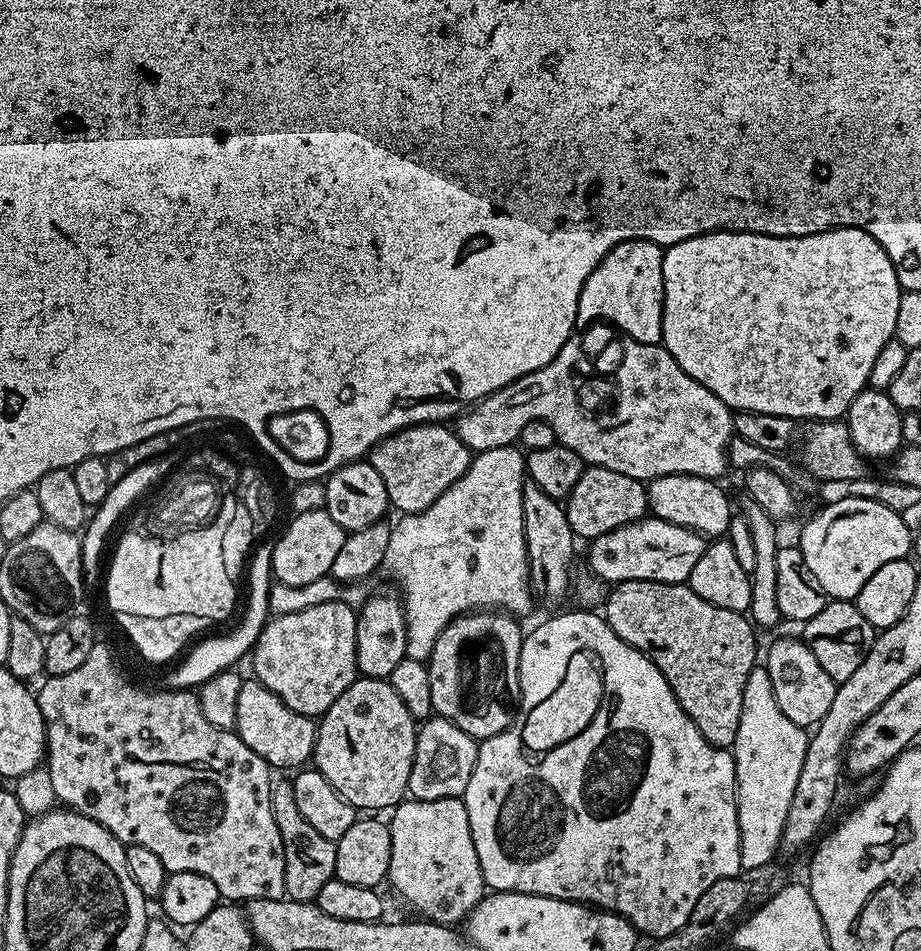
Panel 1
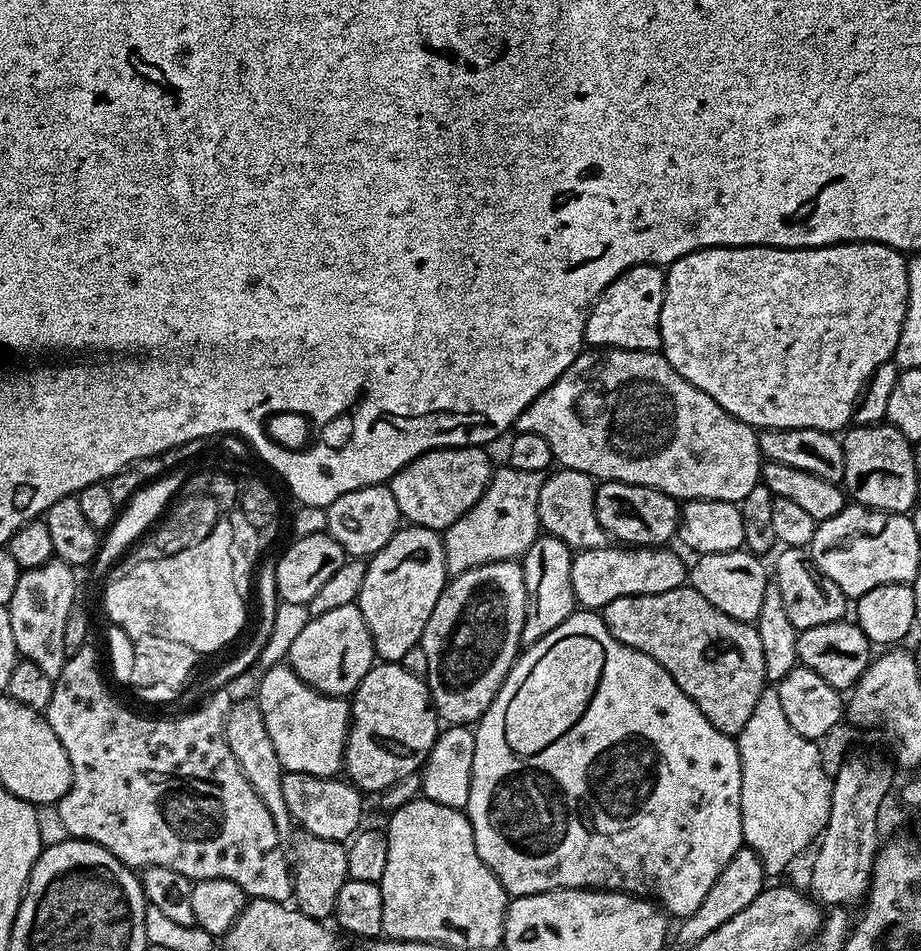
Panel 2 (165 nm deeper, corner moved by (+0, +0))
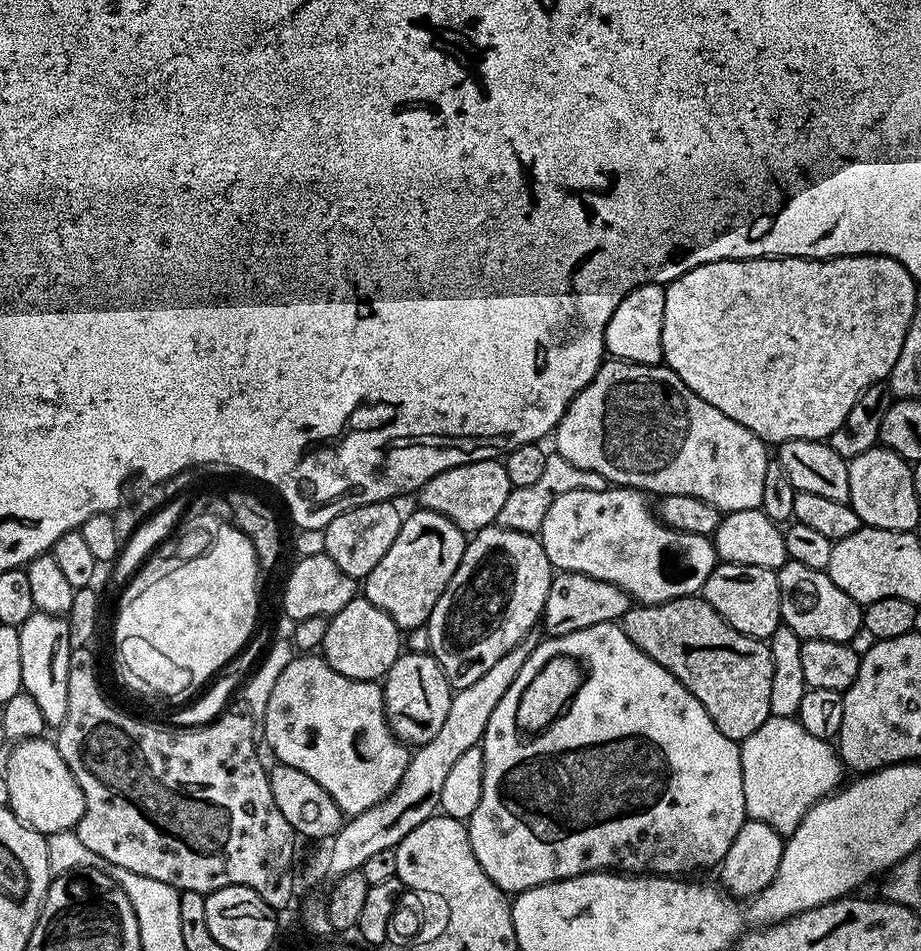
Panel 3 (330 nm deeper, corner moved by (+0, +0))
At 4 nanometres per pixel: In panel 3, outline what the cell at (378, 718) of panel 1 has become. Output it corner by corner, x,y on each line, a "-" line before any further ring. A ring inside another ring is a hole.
405,651
390,666
388,675
383,677
384,712
388,715
388,725
398,740
409,746
422,746
438,734
446,714
450,711
453,688
448,684
442,666
427,652

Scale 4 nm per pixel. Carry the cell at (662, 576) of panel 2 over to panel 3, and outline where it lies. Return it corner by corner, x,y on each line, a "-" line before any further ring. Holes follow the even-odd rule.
557,571
550,582
550,594
546,594
542,628
548,636
574,634
574,630
586,630
586,626
611,624
623,621
634,601
618,586
602,582
577,572

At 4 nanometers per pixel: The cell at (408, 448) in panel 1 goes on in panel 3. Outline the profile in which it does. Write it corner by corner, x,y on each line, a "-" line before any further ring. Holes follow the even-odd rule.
499,459
479,460
442,470
442,474
434,474
430,482
420,487
419,507
450,518
450,522
454,522
454,526
458,526
466,534
475,534
496,524
498,514
502,506
506,506
506,498
510,498
512,490
510,477
506,475

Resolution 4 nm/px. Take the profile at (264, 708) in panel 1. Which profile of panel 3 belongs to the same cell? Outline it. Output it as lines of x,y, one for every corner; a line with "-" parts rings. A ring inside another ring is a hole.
296,654
293,655
292,661
278,674
278,682
274,682
274,690
270,690
270,702
266,702
266,714
262,721
262,740
272,747
272,752
276,755
275,759
286,766
294,766
294,770
302,770
302,774
310,774
330,798
344,813
345,817
351,818
378,806
384,799
402,782
402,774
406,774
406,768
410,759
409,745
404,741
396,739
392,734
392,727
388,725
388,715
384,712
384,690
379,683
370,680
355,680
346,678
346,674
338,674
324,661
323,655
320,654

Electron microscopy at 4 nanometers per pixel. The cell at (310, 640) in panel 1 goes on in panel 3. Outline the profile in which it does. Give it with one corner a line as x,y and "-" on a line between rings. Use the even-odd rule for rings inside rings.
363,598
350,601
328,620
326,638
322,645
324,661
338,674
355,680
379,681
388,675
390,666
402,655
402,629
386,610
378,610
374,602

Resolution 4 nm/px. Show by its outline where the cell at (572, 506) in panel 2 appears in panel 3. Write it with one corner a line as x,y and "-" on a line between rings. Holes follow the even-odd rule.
610,486
606,490
570,490
570,494
562,494
562,498
554,498
554,503
550,506
550,510
546,510
546,518
542,518
542,526
538,533
542,546
546,550
546,558
550,558
553,569
561,572
577,572
578,574
586,574
595,580
602,582
610,582
614,586
618,586
631,596
633,601
642,604
665,604
671,600
677,600
683,596
695,596
703,589
706,578
710,578
710,574
716,569
718,557
716,548
713,546
711,539
707,536
699,536
698,534
686,534
682,530
674,530
668,528
660,521
659,515
655,511
648,509
645,493
635,488
621,488
619,486

